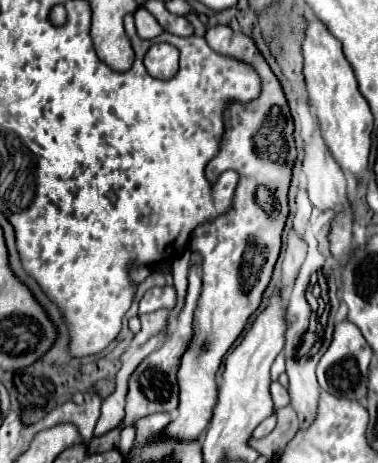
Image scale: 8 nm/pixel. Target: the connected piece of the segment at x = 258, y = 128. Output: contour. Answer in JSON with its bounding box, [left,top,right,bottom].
[160,24,298,442]

